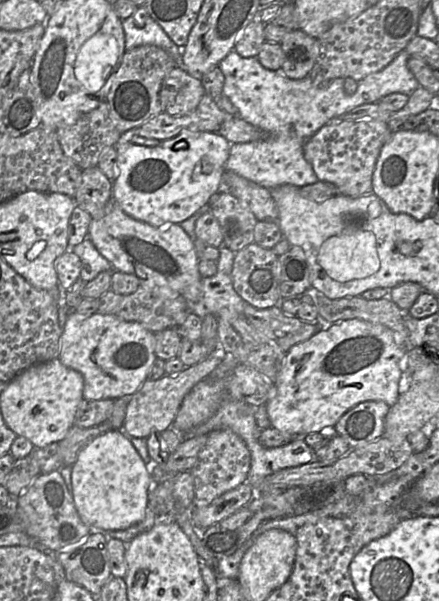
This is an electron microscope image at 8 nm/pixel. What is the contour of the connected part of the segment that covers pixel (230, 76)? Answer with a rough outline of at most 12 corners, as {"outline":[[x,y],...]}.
{"outline":[[404,49],[358,81],[317,85],[231,50],[222,94],[262,138],[225,164],[267,189],[318,182],[321,127],[421,85]]}

